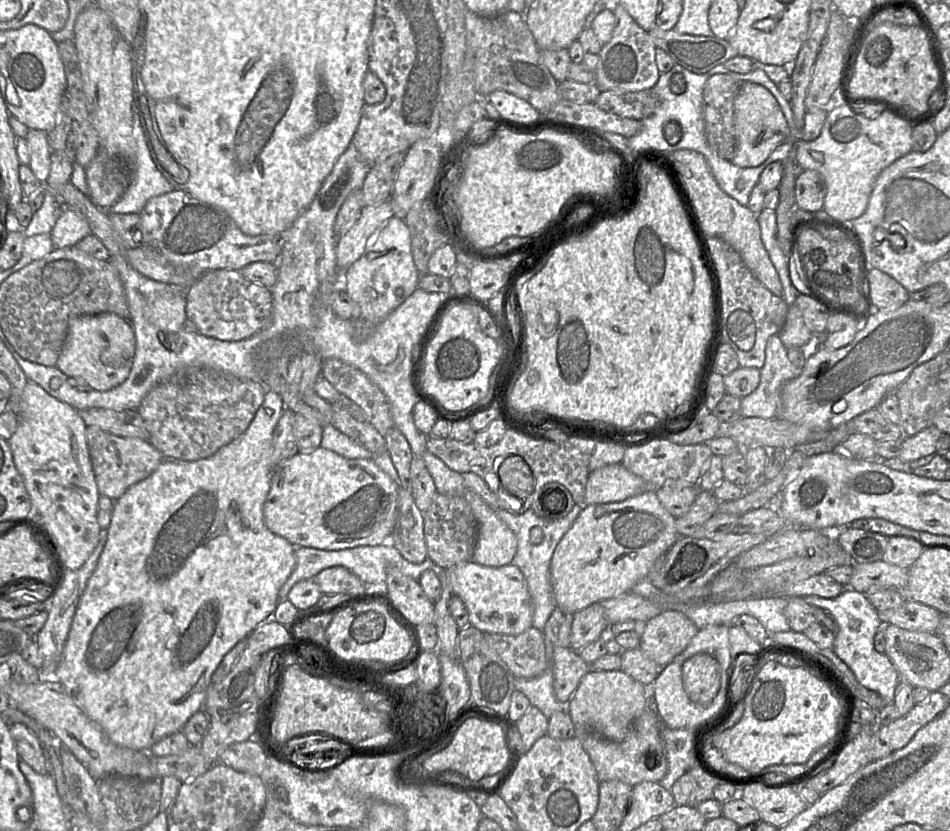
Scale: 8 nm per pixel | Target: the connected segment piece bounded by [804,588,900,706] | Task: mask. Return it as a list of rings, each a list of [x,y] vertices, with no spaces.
[[[845,588],[835,598],[812,595],[804,597],[804,600],[809,605],[826,610],[835,619],[837,628],[832,650],[852,670],[857,681],[865,688],[879,693],[885,700],[885,706],[893,704],[900,677],[888,656],[875,649],[874,637],[882,622],[879,619],[878,610],[865,594],[851,588]]]

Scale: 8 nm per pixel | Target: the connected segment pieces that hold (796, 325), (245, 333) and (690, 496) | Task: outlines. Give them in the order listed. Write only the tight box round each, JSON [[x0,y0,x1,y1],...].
[[779,304,825,357],[186,269,273,341],[655,479,700,518]]

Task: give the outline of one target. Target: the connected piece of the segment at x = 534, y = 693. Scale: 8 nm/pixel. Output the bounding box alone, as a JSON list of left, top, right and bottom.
[515,641,567,717]

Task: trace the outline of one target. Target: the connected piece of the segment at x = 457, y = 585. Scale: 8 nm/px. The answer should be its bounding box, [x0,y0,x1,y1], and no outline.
[446,560,533,635]

